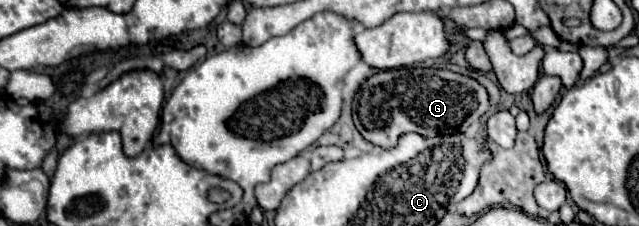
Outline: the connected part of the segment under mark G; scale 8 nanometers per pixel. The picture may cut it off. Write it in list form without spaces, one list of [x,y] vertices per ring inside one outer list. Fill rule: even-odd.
[[[399,68],[399,70],[383,70],[375,76],[367,78],[359,88],[353,100],[353,118],[355,126],[365,140],[381,148],[395,148],[397,140],[403,134],[415,132],[423,138],[435,138],[435,134],[459,134],[467,132],[473,122],[477,122],[489,110],[489,96],[483,84],[479,84],[471,76],[455,74],[451,70],[435,70],[435,68]]]

